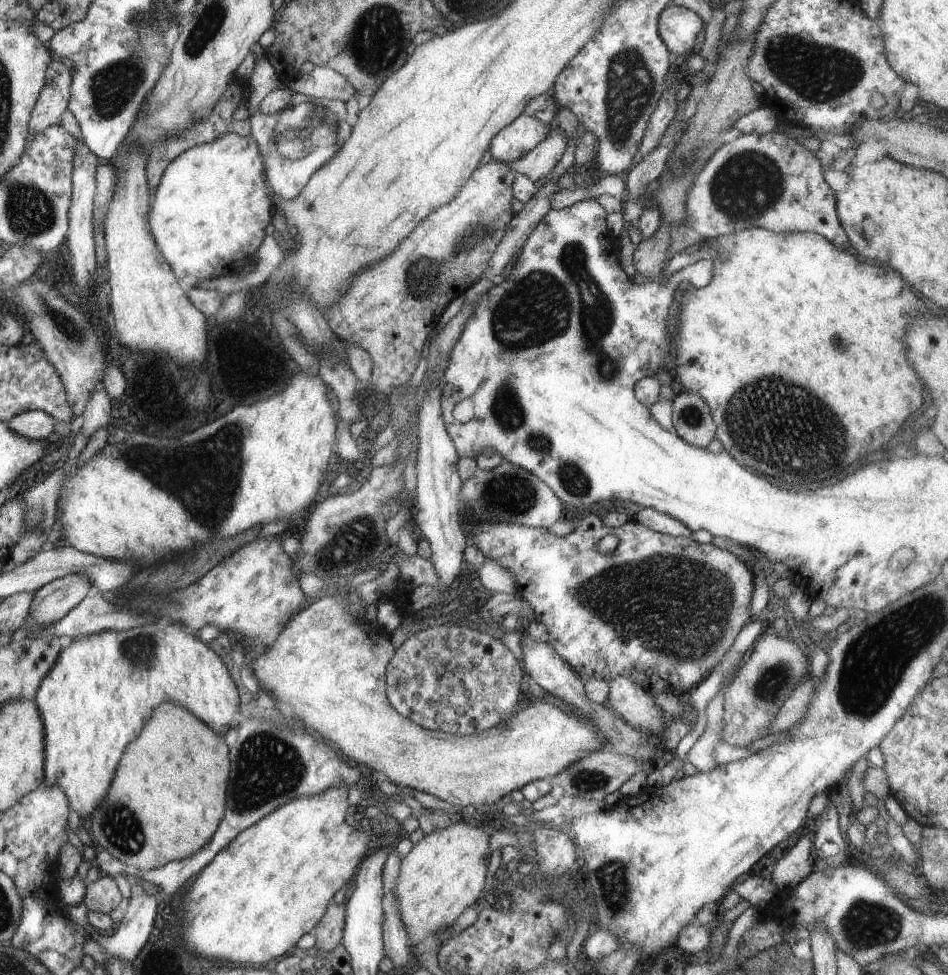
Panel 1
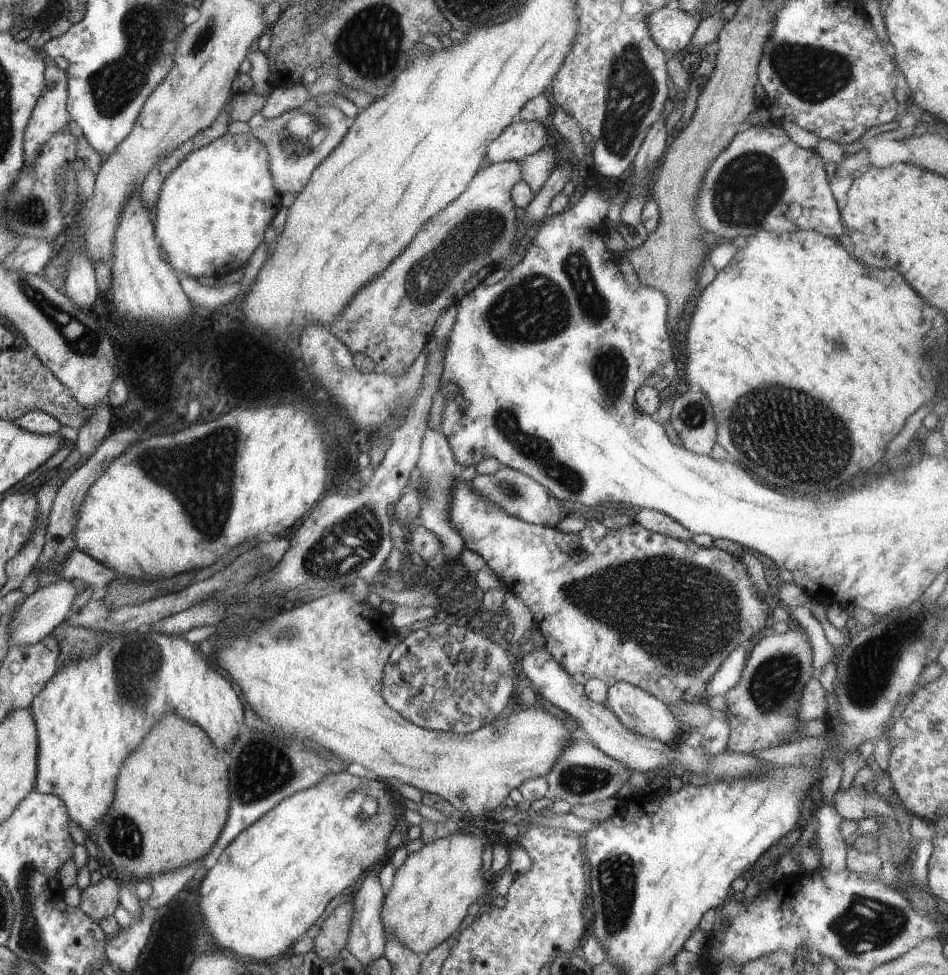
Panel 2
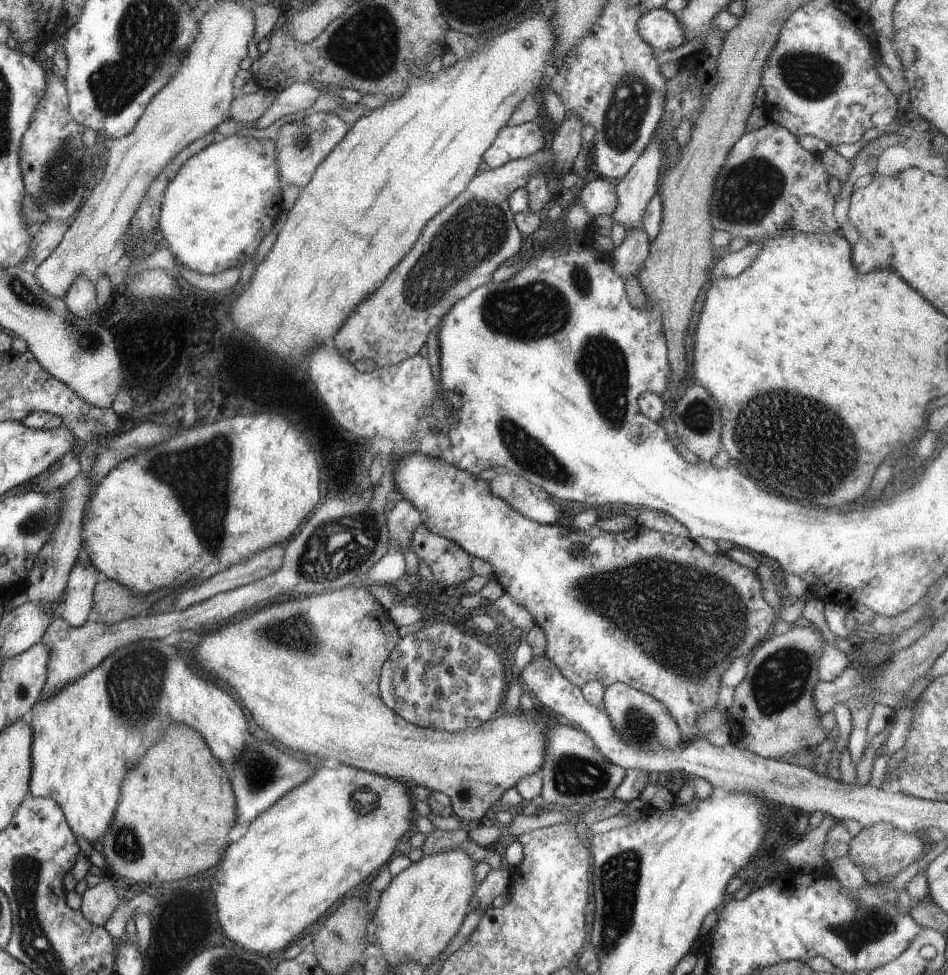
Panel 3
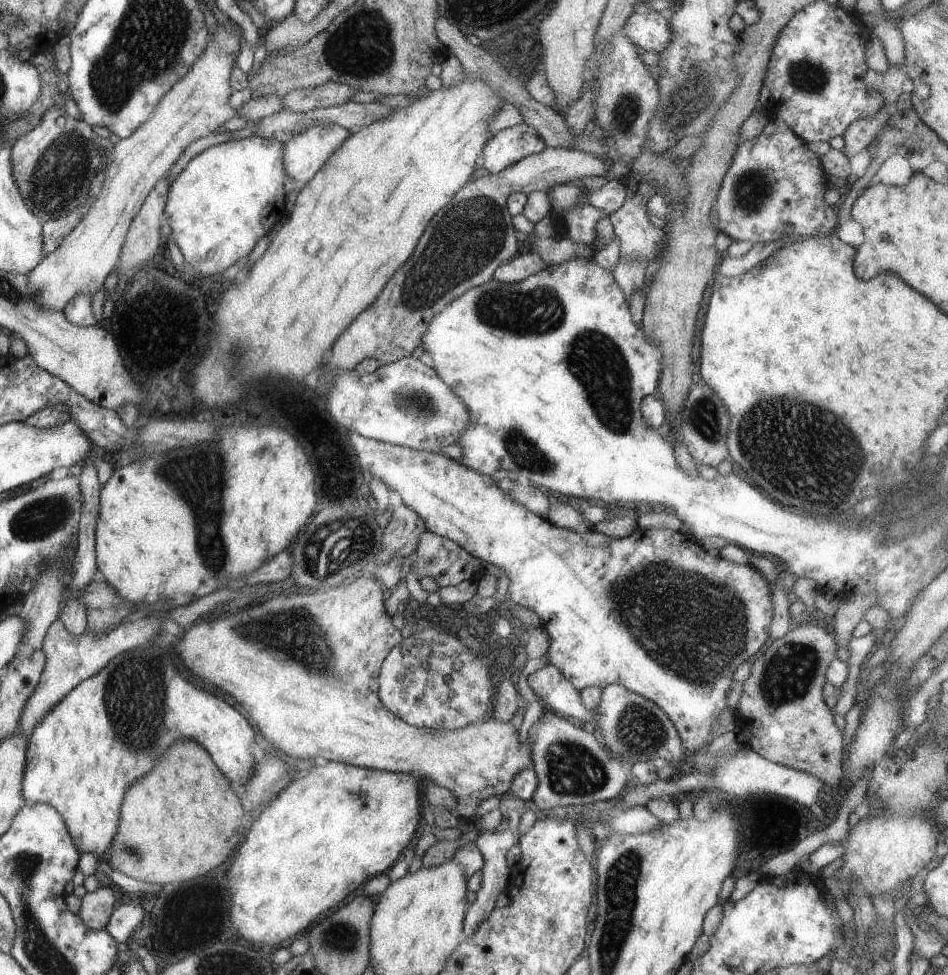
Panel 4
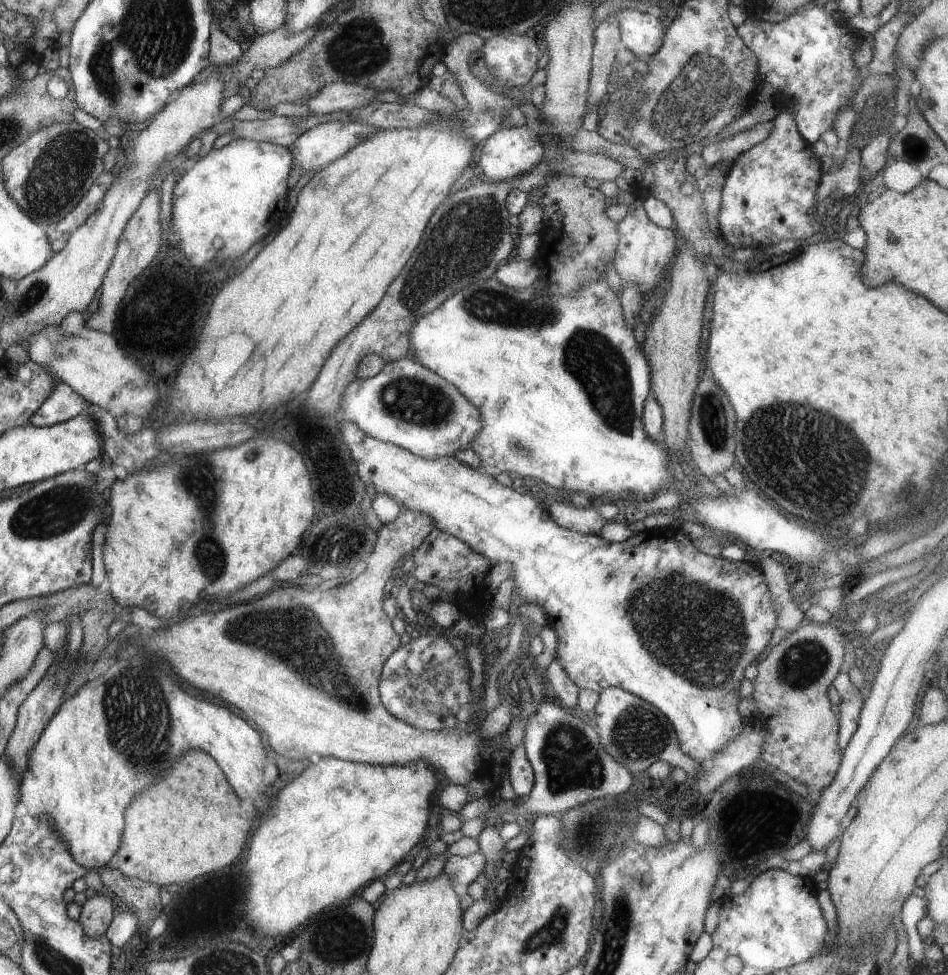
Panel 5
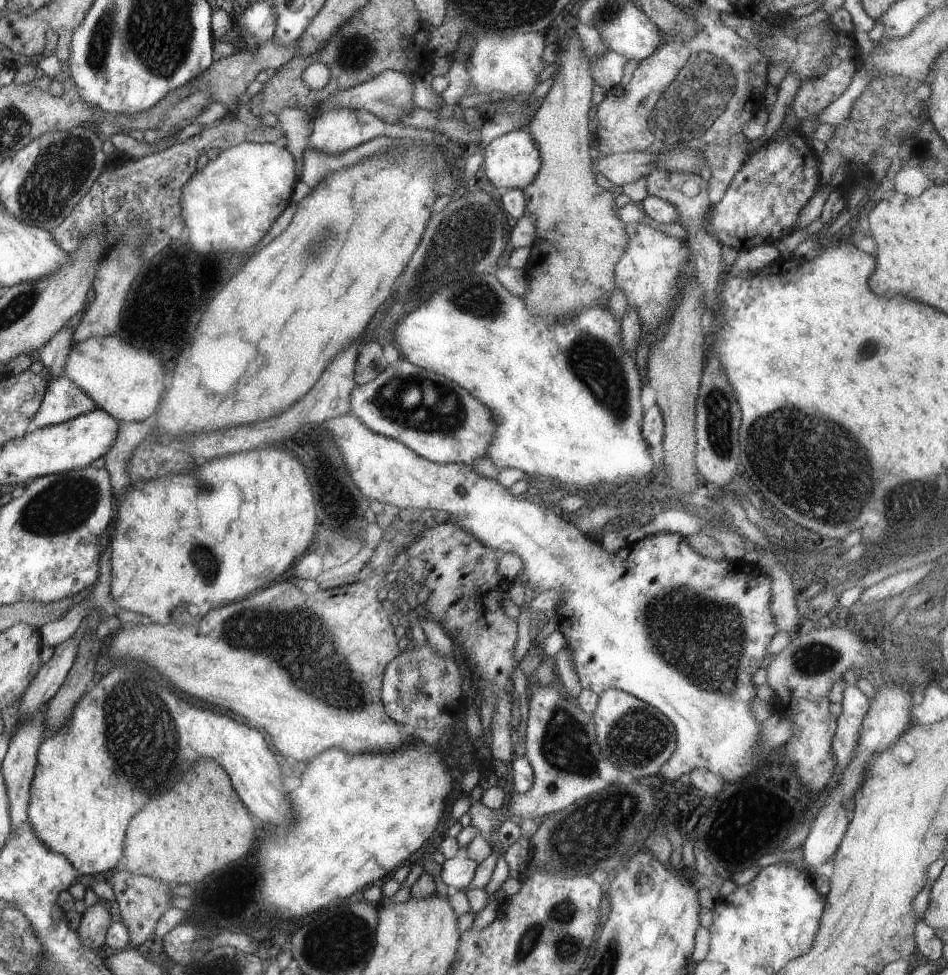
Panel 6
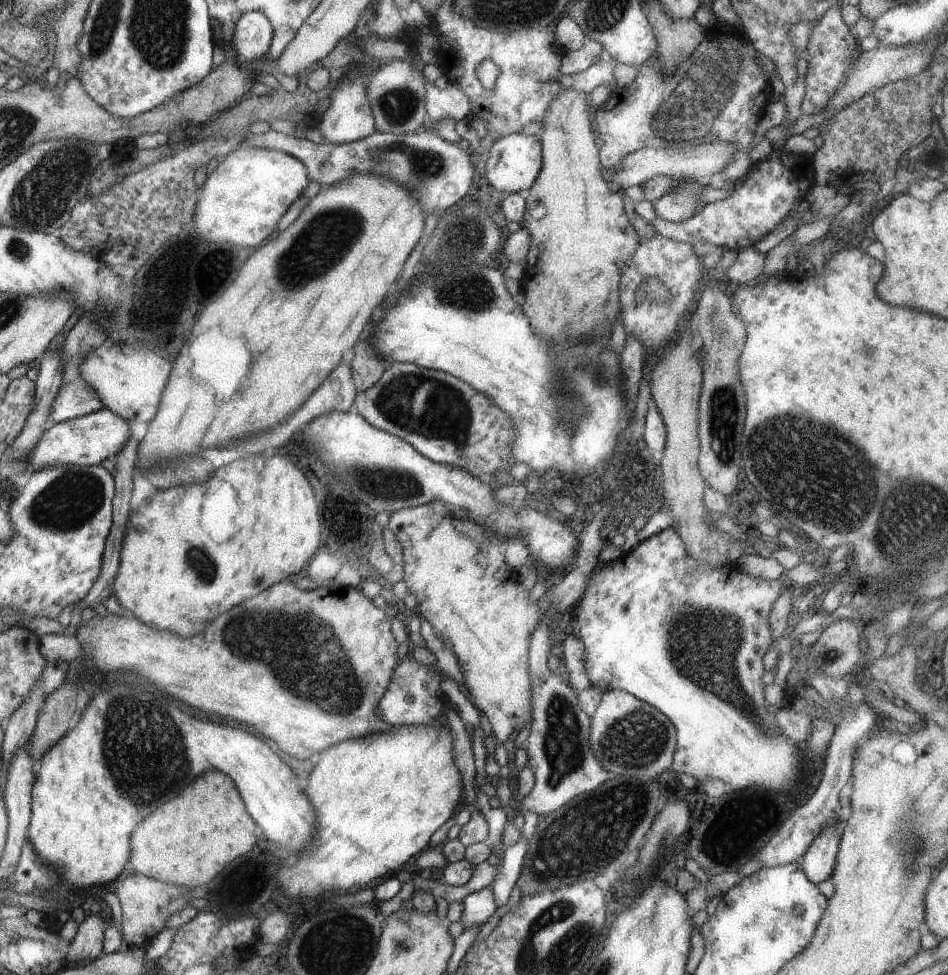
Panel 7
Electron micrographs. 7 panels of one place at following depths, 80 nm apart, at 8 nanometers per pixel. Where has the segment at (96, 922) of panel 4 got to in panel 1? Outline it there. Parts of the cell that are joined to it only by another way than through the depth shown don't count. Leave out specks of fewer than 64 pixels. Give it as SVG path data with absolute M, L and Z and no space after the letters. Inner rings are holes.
M104 876L86 884L83 905L89 911L109 915L112 910L124 906L122 894L112 876Z

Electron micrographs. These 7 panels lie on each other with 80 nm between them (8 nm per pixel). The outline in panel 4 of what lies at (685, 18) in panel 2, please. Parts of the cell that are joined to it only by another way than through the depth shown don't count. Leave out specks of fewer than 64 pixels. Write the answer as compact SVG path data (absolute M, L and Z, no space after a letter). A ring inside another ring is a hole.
M650 10L632 13L625 22L625 33L644 52L659 53L672 38L668 14Z

